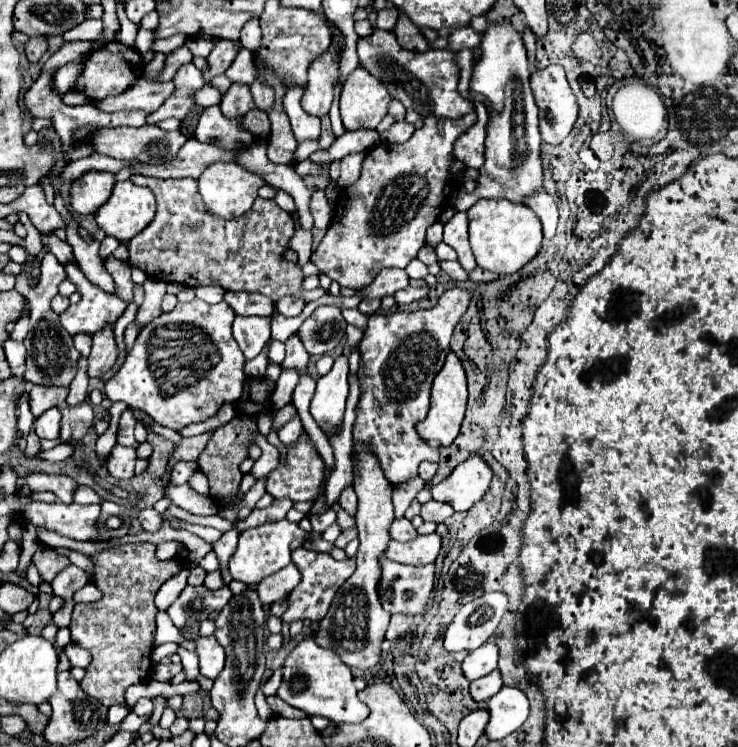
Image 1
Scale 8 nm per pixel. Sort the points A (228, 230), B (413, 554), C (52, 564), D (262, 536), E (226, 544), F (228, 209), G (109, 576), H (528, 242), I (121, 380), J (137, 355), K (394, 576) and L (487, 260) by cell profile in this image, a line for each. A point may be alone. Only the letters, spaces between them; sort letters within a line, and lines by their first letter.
A
B
C
D
E
F
G
H L
I J
K

